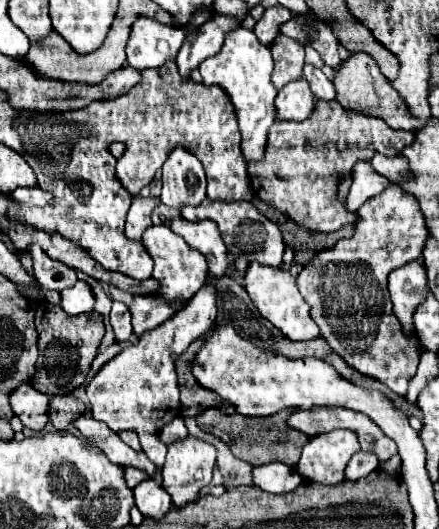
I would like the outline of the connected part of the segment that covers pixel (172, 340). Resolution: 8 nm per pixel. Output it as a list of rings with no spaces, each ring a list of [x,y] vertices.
[[[201,287],[183,311],[177,311],[157,329],[143,333],[135,345],[129,345],[117,353],[85,385],[85,393],[91,403],[91,417],[103,419],[113,431],[135,431],[139,435],[143,451],[157,467],[163,467],[167,453],[165,445],[159,441],[159,433],[163,425],[171,423],[179,415],[175,361],[197,337],[211,331],[215,315],[215,287]]]

